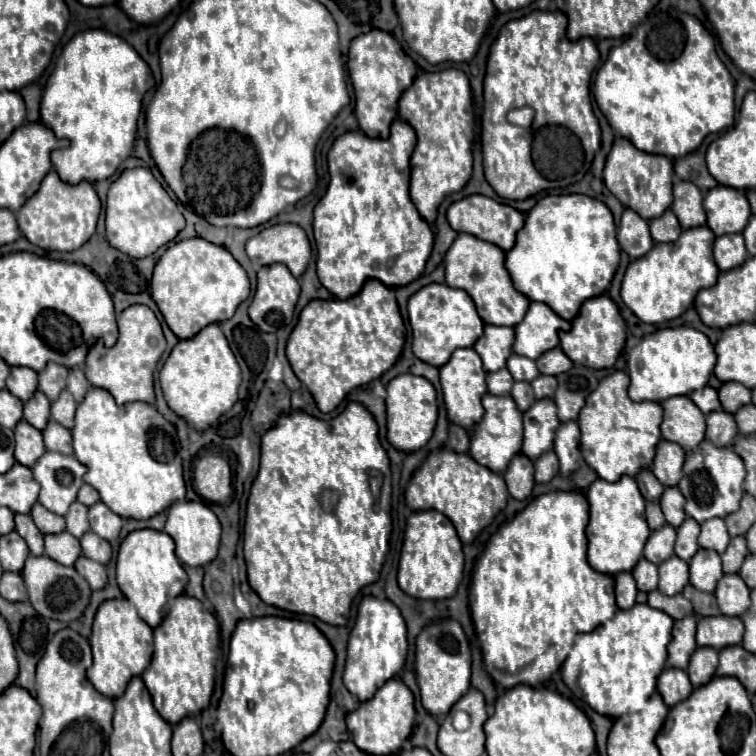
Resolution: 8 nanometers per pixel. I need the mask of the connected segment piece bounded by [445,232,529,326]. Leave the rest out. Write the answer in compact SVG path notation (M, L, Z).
M461 232L445 254L447 286L465 290L473 298L477 312L485 324L517 326L521 322L521 316L525 316L525 308L529 308L529 298L513 288L509 272L503 266L503 262L505 262L505 252L501 248L485 240L477 240L477 236Z

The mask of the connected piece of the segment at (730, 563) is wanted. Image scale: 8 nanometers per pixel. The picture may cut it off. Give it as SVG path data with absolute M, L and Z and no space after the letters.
M743 536L731 538L727 550L721 554L723 572L739 572L745 556L747 556L747 542L745 542L745 538Z

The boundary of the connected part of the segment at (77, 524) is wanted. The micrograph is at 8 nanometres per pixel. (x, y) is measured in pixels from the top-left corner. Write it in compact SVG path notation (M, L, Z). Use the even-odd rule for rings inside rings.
M75 500L75 502L71 504L71 508L69 508L65 520L67 520L67 532L73 534L73 536L77 536L77 538L81 538L81 536L89 530L89 522L87 522L87 506Z

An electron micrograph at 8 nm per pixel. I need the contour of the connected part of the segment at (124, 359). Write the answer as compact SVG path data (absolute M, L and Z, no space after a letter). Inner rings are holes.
M133 304L125 308L119 318L119 338L115 346L107 348L103 342L97 342L91 346L85 362L85 376L91 382L91 386L105 388L111 392L111 396L117 400L117 404L125 402L149 402L155 404L155 392L153 392L153 370L165 352L165 336L161 330L161 322L157 320L155 312L149 306L143 304Z

